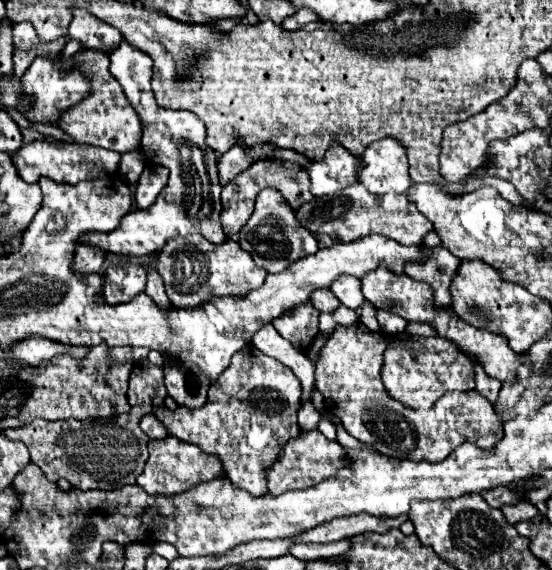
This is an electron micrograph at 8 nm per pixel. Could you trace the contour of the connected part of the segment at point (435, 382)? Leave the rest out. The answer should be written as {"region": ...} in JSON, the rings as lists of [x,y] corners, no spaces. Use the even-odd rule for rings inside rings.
{"region":[[[406,334],[390,336],[388,348],[384,352],[382,372],[384,372],[384,386],[388,394],[400,400],[404,406],[414,406],[414,408],[434,404],[446,392],[460,388],[460,384],[462,384],[462,392],[474,390],[472,358],[468,358],[452,342],[438,336],[430,336],[430,338],[418,338]]]}

